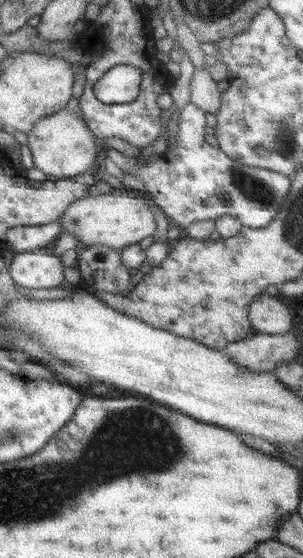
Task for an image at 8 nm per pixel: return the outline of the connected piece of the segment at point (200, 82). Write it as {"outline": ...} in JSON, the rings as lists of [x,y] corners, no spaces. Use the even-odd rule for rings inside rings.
{"outline":[[[195,68],[190,83],[190,103],[196,104],[204,113],[218,115],[220,111],[220,98],[223,92],[216,87],[216,81],[208,70]]]}

